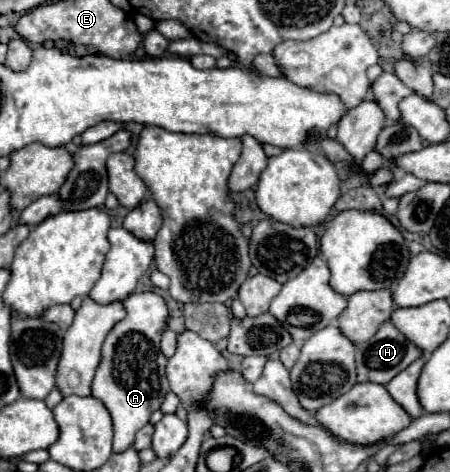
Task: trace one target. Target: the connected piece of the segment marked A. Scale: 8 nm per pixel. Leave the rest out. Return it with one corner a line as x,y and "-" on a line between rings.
131,293
125,301
127,315
119,321
103,343
101,363
93,379
91,395
101,399
113,417
113,451
125,451
133,445
135,433
149,423
149,417
159,409
161,401
169,393
169,381
165,377
167,359
159,347
161,335
167,329
169,309
157,293

